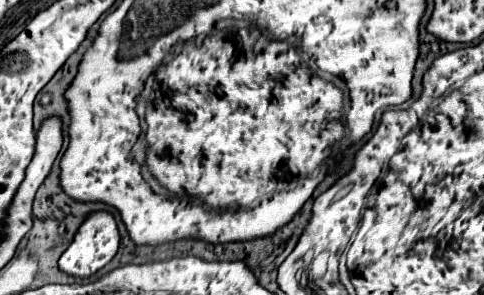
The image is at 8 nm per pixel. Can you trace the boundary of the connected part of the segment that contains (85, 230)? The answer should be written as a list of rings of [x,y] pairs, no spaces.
[[[93,211],[85,215],[81,227],[75,233],[73,243],[67,247],[65,259],[59,259],[59,269],[65,271],[67,275],[87,279],[93,273],[97,273],[101,267],[105,267],[117,253],[119,249],[119,231],[113,215],[109,211]]]

